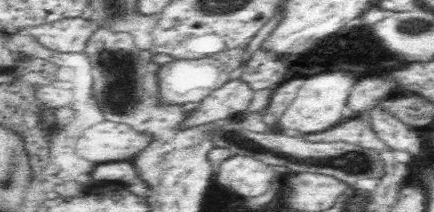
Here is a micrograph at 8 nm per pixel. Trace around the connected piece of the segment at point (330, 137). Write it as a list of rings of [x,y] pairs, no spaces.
[[[367,115],[349,117],[344,119],[347,123],[339,123],[339,127],[332,127],[325,133],[313,133],[305,137],[307,141],[323,141],[323,143],[347,143],[368,150],[380,152],[387,147],[373,131]]]

